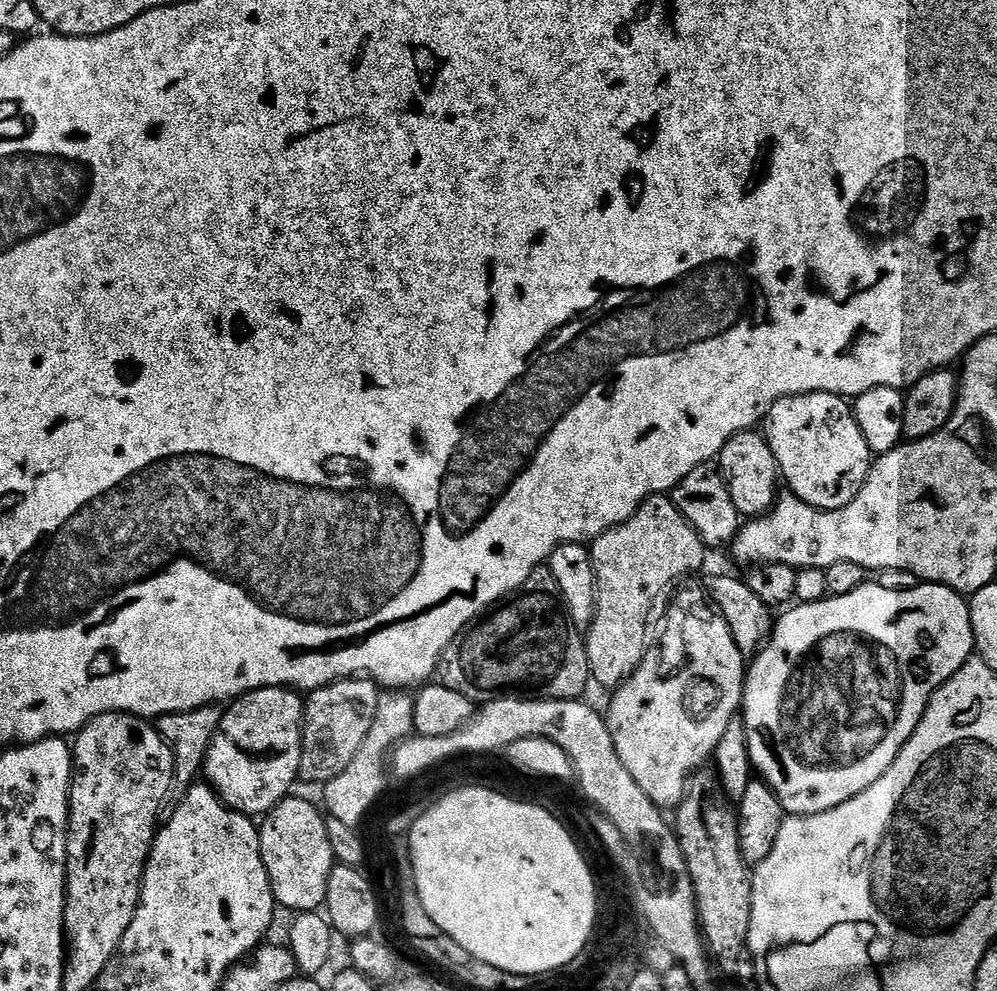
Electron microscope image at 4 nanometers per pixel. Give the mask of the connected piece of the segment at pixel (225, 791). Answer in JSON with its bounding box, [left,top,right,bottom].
[202,688,305,818]

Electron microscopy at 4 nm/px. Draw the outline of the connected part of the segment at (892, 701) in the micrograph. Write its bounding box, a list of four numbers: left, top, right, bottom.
[742,582,974,816]

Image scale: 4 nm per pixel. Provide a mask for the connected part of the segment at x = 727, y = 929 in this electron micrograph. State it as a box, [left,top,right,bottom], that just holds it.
[674,770,752,973]

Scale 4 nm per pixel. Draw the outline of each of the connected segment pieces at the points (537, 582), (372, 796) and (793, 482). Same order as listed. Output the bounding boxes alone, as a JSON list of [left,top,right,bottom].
[[438,568,590,702],[323,690,415,829],[762,392,874,512]]

